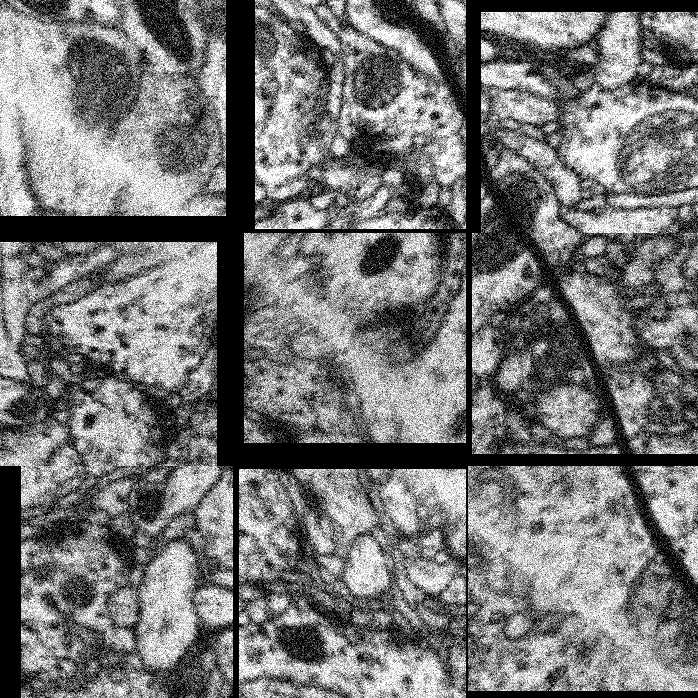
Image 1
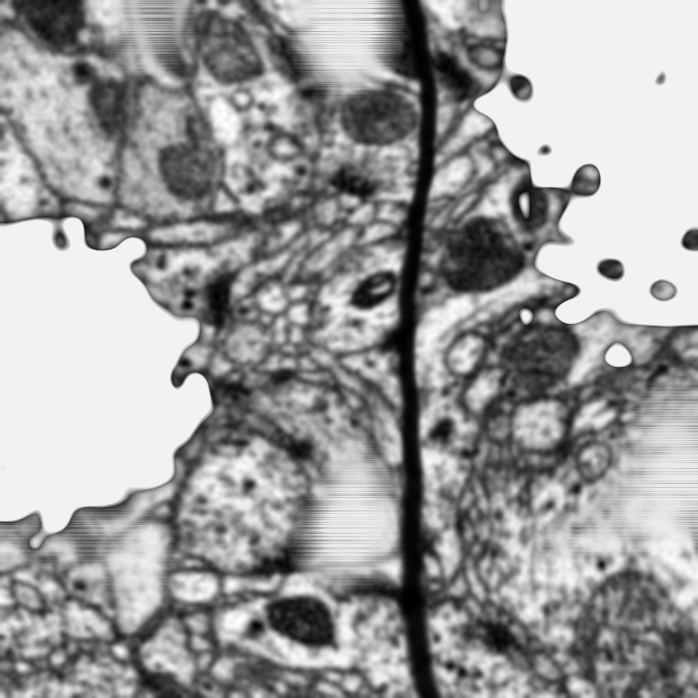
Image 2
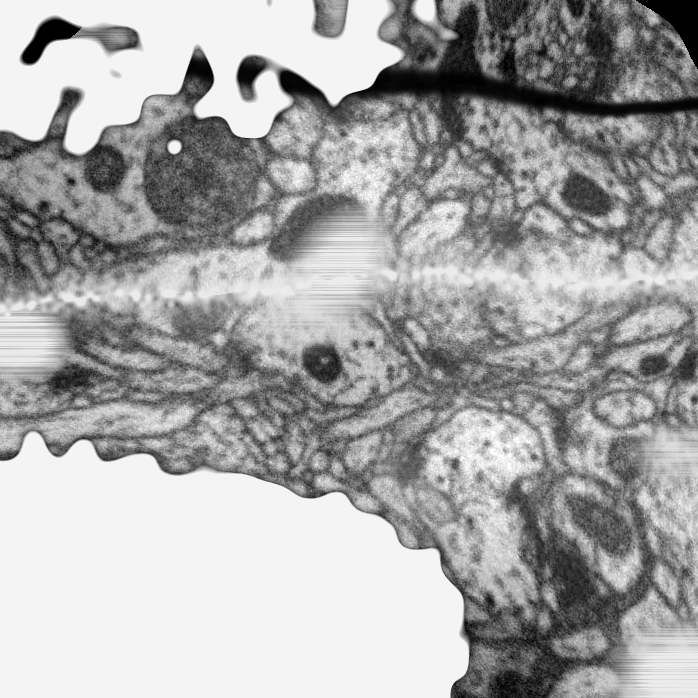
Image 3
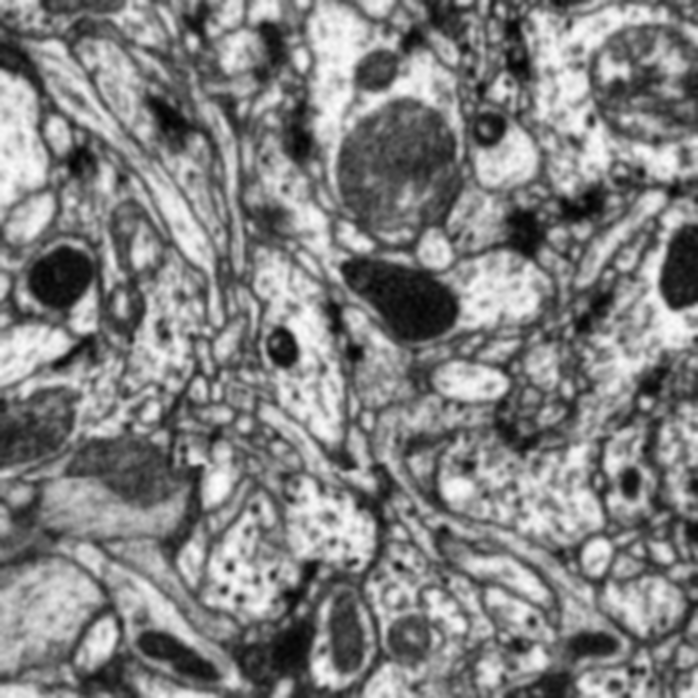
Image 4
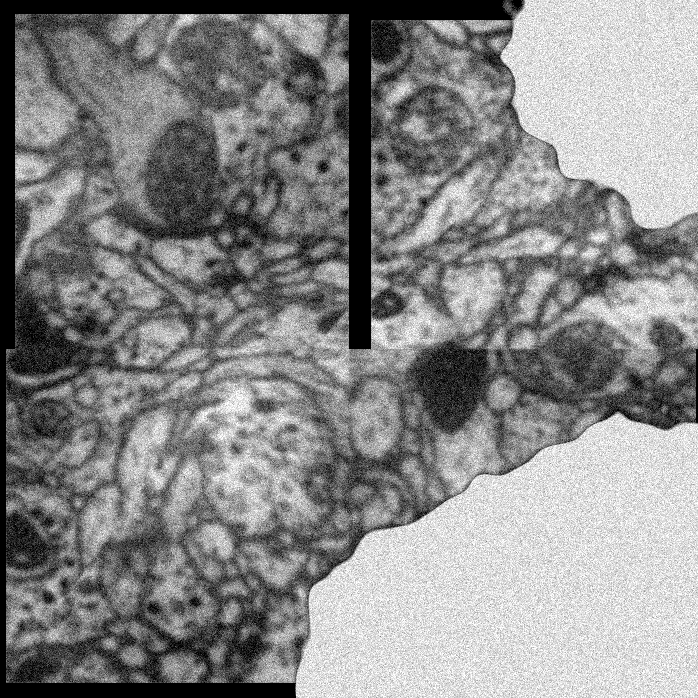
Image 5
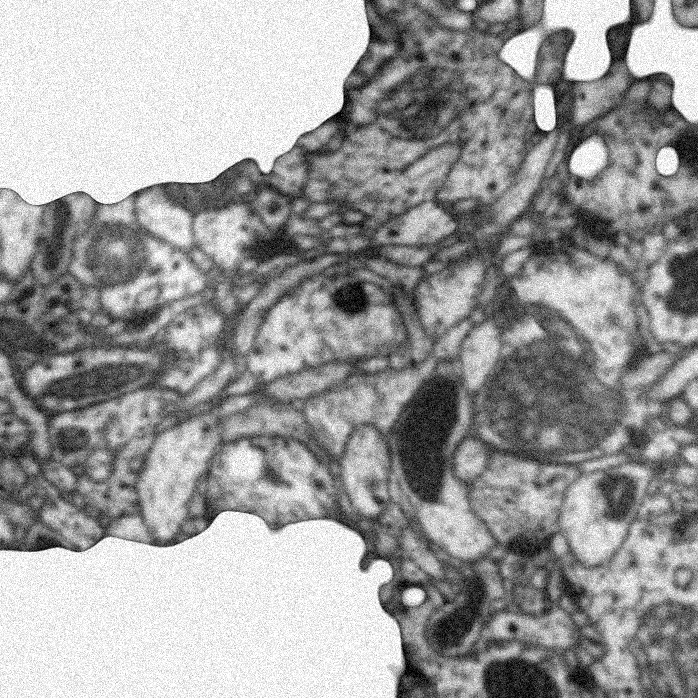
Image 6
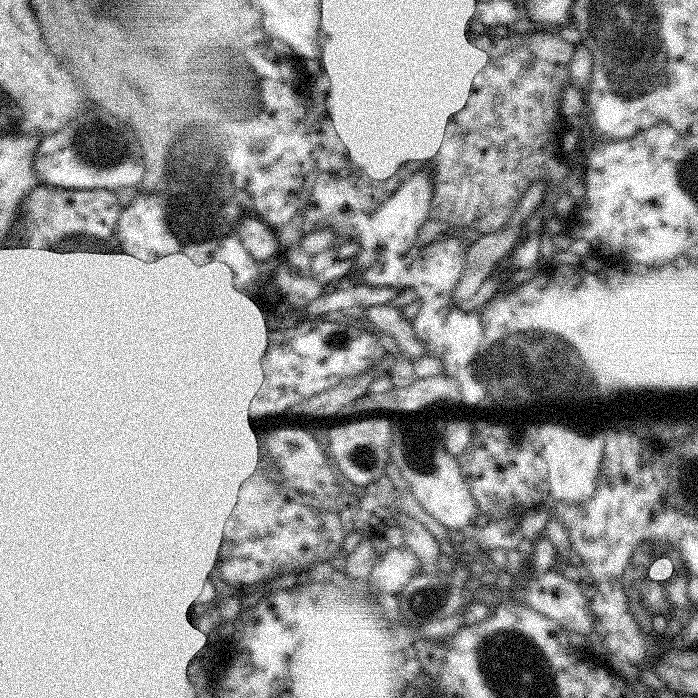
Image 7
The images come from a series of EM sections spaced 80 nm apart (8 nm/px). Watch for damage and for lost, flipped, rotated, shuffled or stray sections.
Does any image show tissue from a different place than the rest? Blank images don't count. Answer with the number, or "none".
none

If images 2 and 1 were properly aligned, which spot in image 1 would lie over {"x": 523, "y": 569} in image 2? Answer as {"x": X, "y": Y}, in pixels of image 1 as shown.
{"x": 562, "y": 548}

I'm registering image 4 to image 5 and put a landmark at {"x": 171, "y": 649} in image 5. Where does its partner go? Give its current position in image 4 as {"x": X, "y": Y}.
{"x": 687, "y": 625}

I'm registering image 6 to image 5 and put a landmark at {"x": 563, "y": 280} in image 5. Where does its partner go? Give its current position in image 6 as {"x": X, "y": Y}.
{"x": 513, "y": 255}

